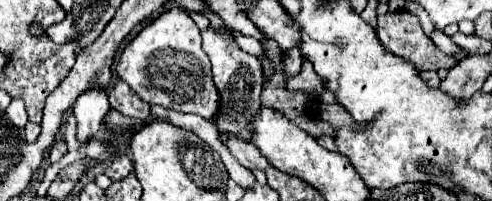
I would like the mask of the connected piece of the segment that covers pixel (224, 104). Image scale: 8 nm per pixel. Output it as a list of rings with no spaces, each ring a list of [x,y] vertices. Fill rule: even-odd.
[[[207,27],[205,31],[201,31],[203,35],[203,51],[207,53],[211,65],[213,65],[213,81],[221,93],[221,111],[219,111],[219,119],[215,121],[221,131],[229,131],[235,135],[243,135],[245,141],[251,141],[251,117],[253,113],[259,111],[261,107],[261,89],[263,89],[263,73],[261,73],[261,63],[257,57],[245,53],[237,41],[235,41],[235,33],[225,27],[225,29],[213,29]],[[229,111],[243,111],[243,113],[235,113],[237,119],[235,121],[227,121],[227,115],[231,115]]]

